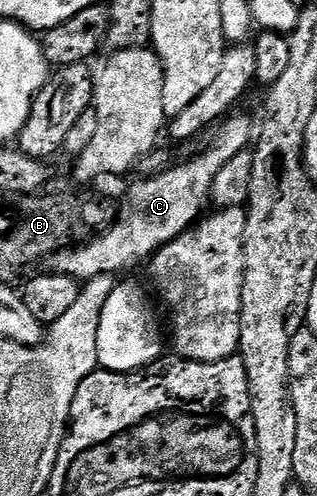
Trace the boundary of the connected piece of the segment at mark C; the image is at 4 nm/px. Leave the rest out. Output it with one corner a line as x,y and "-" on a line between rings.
237,114
227,117
217,127
218,135
211,140
206,154
198,154
187,162
179,161
163,174
143,177
143,182
138,182
131,188
126,206
124,202
118,221
109,230
101,231
85,244
57,250
48,259
49,269
53,273
66,274
77,280
98,278
101,274
118,274
121,270
130,270
142,261
145,263
153,259
163,246
179,238
185,230
191,229
203,213
202,205
211,197
216,175
234,156
247,153
255,141
256,122
254,126
248,115

